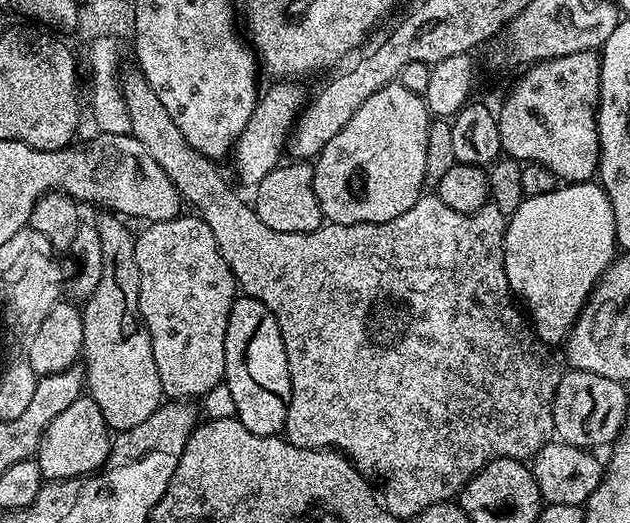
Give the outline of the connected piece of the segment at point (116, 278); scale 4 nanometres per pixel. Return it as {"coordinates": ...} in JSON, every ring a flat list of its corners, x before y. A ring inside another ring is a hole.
{"coordinates":[[103,214,100,220,94,221,97,234,101,238,103,265,101,278,97,282,97,290,93,290,93,294,86,297,81,308,83,313,81,360,85,365,85,388,91,400,97,402,108,429,115,434,140,425,165,400,161,374,157,374,157,362,153,362,153,342,149,338,149,330,141,318,139,309,139,275,135,261,135,236,122,223,126,224,115,214]]}

